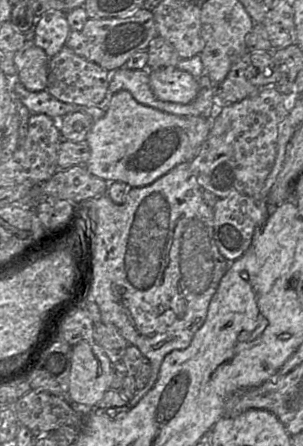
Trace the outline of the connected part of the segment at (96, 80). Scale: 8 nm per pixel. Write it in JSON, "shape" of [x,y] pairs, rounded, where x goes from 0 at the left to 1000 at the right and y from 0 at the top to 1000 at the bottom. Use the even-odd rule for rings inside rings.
{"shape":[[[218,101],[158,135],[158,177],[149,204],[208,231],[277,240],[320,238],[347,220],[360,188],[356,159],[257,126]]]}

